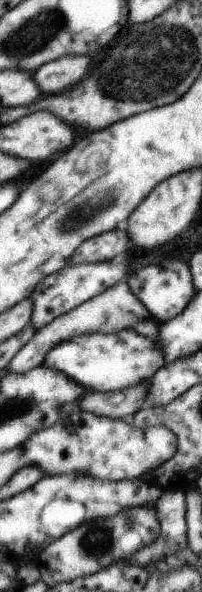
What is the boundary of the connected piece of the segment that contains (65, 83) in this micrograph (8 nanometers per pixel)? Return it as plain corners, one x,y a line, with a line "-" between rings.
63,56
41,67
33,75
43,95
54,96
81,83
89,67
91,67
89,56

